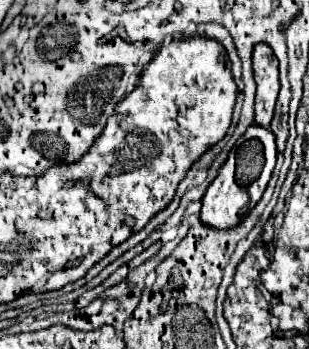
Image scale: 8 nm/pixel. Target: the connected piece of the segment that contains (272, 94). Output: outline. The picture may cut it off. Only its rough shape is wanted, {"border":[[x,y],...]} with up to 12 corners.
{"border":[[254,47],[256,123],[268,127],[280,89],[278,59]]}

